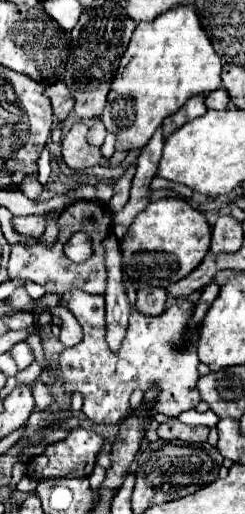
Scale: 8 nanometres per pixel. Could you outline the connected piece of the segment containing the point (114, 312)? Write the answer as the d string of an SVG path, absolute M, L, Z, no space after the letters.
M111 234L105 240L105 264L107 264L107 292L105 292L105 302L107 302L107 346L111 346L113 352L119 350L119 342L123 342L123 336L127 332L129 324L129 314L131 306L127 300L127 294L123 292L123 270L121 270L121 252L115 236Z

